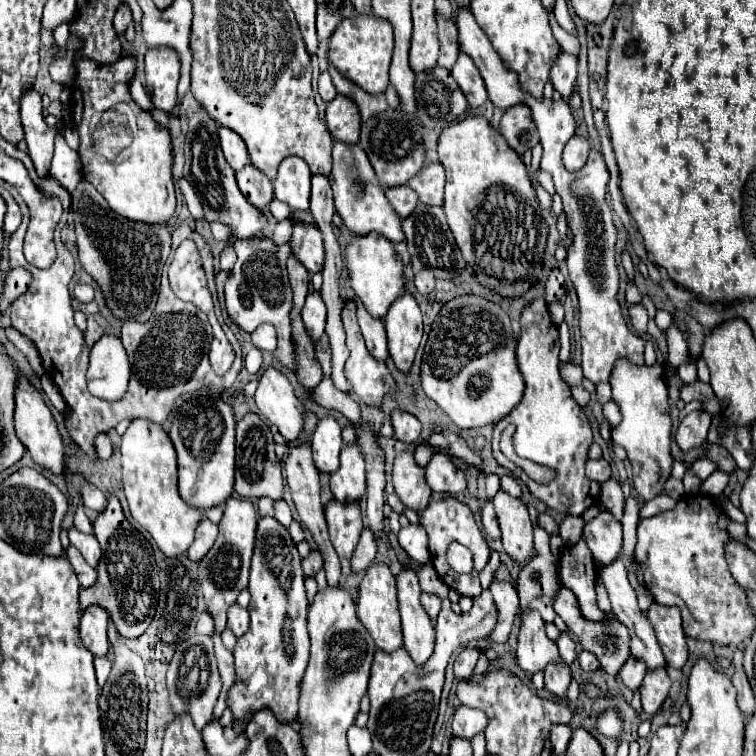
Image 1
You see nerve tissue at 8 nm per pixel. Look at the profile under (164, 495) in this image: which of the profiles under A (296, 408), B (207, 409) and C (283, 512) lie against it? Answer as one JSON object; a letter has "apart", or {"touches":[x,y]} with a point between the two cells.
{"A":"apart","B":{"touches":[177,477]},"C":"apart"}

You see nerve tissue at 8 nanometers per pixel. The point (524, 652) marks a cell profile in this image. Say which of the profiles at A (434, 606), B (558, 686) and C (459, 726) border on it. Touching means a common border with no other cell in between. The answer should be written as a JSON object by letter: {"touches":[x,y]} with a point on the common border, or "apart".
{"A":"apart","B":{"touches":[551,662]},"C":"apart"}

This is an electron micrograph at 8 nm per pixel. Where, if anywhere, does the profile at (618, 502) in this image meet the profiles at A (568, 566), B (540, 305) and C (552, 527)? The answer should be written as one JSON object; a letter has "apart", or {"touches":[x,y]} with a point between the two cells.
{"A":"apart","B":{"touches":[599,492]},"C":"apart"}

